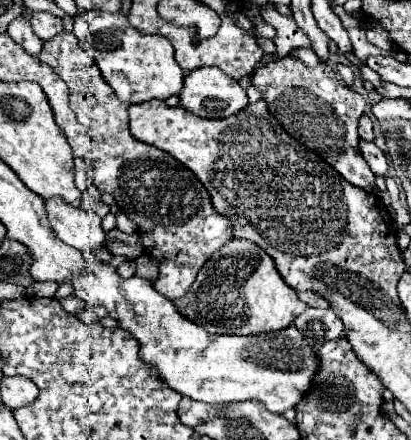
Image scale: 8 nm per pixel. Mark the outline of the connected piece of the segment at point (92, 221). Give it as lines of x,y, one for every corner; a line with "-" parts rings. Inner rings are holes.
60,197
48,199
48,217
54,233
76,249
104,249
106,233
102,229
102,219
84,209
76,209
64,203

